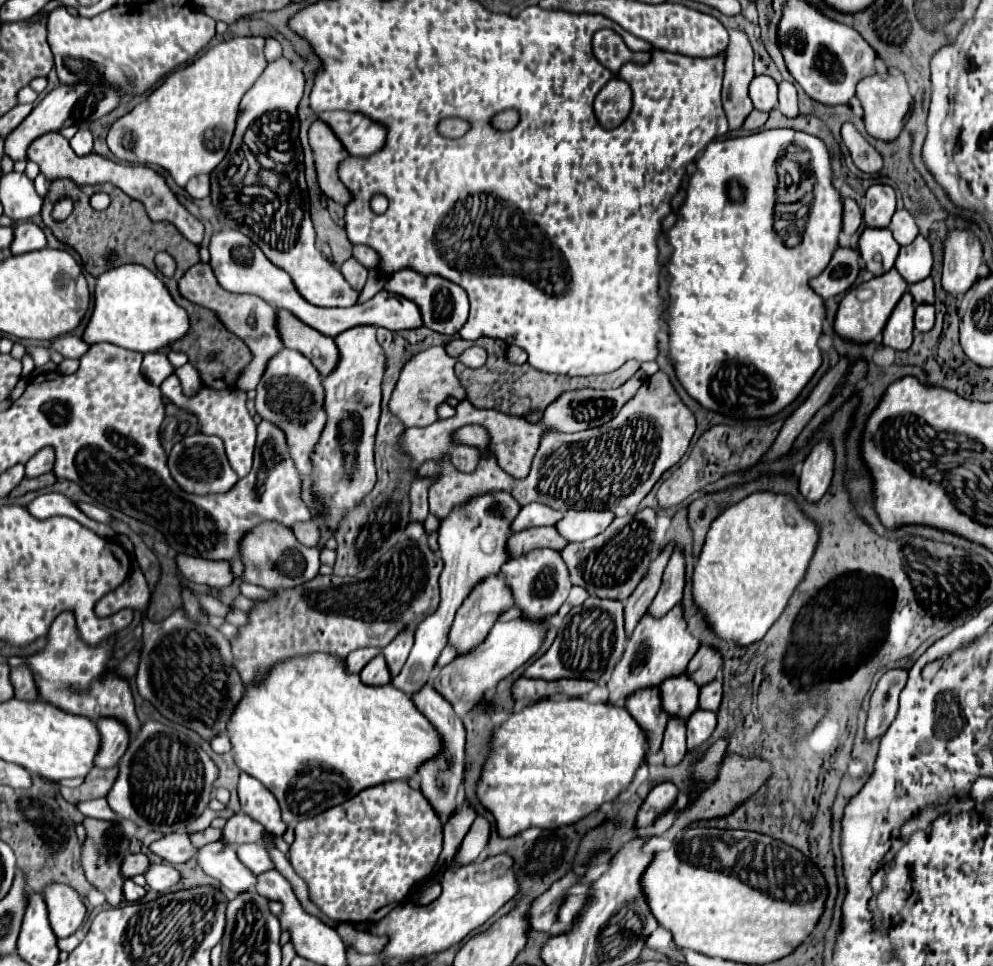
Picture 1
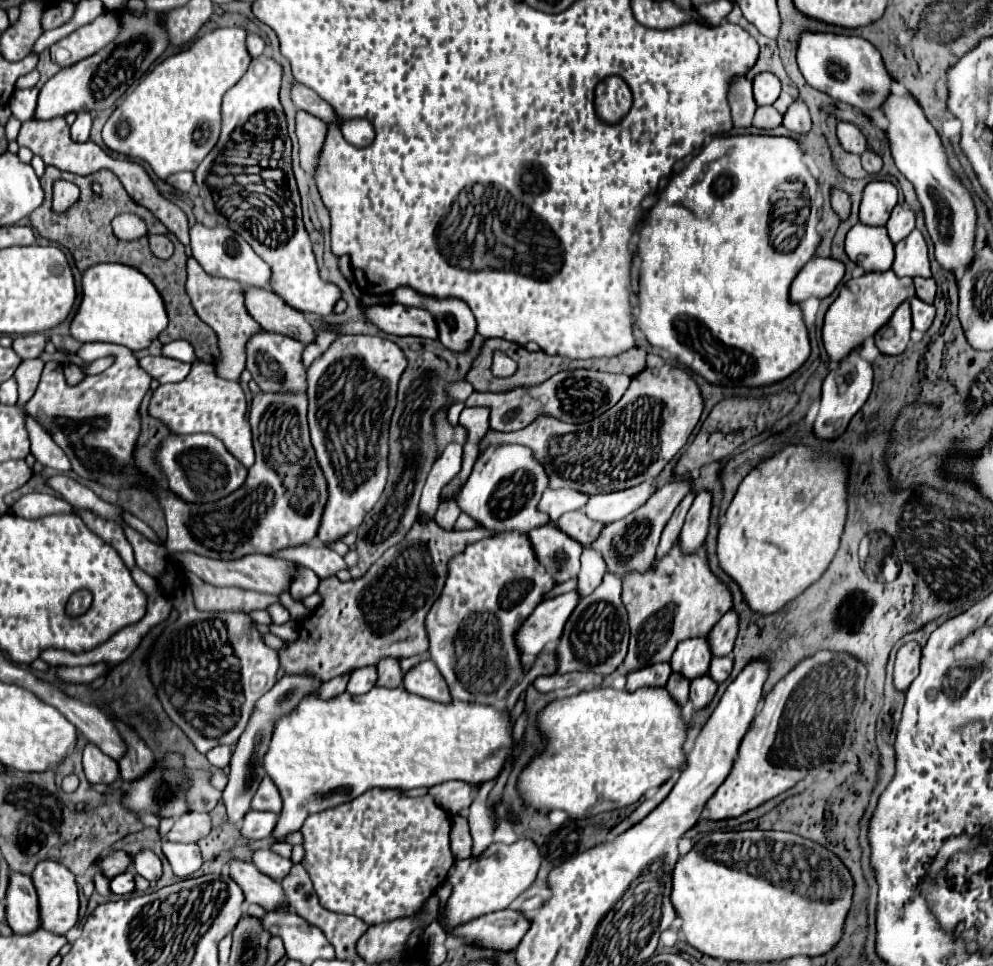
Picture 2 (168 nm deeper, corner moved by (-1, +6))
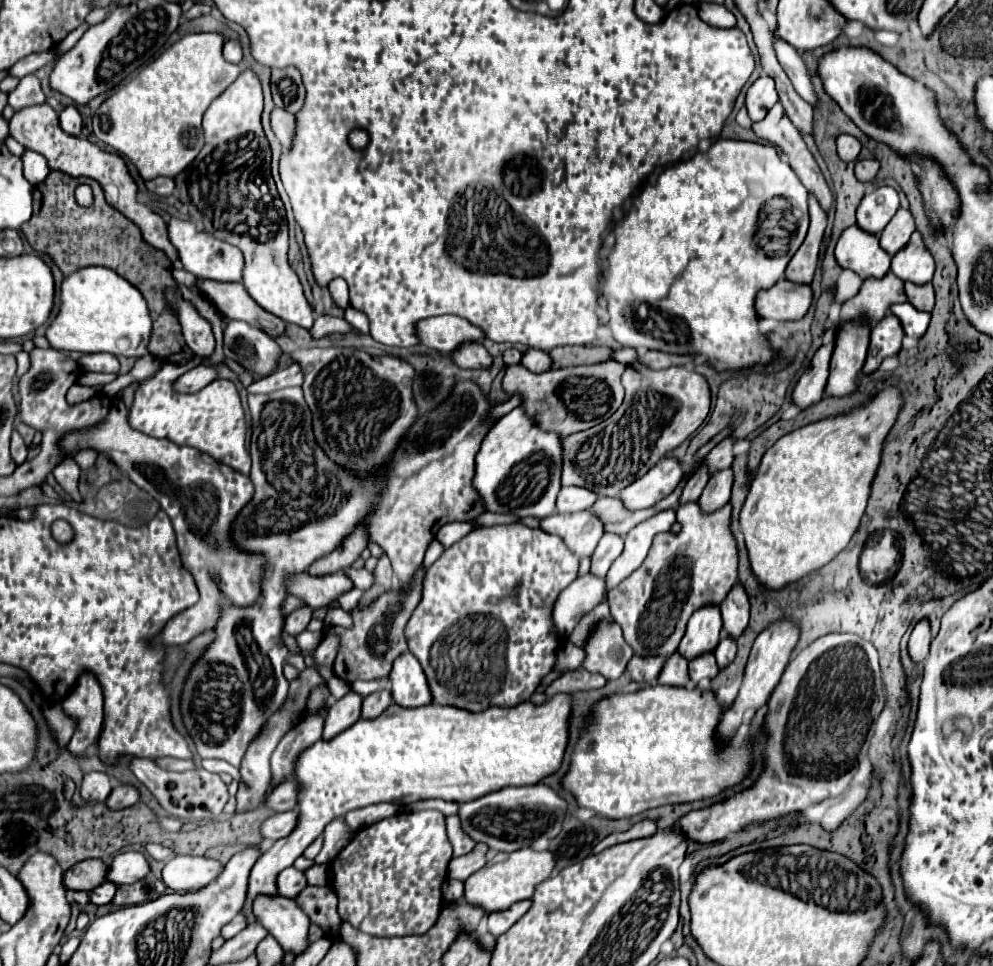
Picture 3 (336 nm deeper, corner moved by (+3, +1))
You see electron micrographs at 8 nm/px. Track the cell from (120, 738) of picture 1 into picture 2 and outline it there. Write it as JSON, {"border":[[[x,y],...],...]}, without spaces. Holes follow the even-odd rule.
{"border":[[[87,743],[83,749],[83,769],[91,783],[113,783],[119,777],[119,765],[113,757],[101,753],[97,745]]]}

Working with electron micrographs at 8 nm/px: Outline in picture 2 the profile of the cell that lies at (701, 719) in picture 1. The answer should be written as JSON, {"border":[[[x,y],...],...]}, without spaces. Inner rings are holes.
{"border":[[[709,675],[693,679],[691,681],[691,693],[689,693],[689,701],[693,703],[693,709],[695,711],[705,709],[711,703],[715,691],[717,691],[717,685]]]}

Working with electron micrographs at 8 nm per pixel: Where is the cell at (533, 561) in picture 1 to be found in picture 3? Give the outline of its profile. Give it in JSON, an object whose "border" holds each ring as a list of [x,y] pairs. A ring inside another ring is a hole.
{"border":[[[589,510],[573,514],[551,514],[541,522],[541,528],[549,534],[557,534],[565,544],[581,558],[591,556],[597,542],[605,534],[603,522]]]}

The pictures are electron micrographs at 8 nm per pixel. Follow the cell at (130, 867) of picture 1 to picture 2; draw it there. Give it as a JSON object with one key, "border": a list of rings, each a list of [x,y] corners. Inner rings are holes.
{"border":[[[113,851],[107,859],[103,859],[103,861],[99,863],[101,871],[103,871],[109,879],[111,879],[113,875],[119,875],[119,873],[127,871],[129,865],[131,865],[131,855],[127,855],[125,851]]]}

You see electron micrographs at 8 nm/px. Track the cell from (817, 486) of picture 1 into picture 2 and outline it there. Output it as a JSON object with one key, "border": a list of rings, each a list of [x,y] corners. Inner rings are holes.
{"border":[[[853,351],[849,357],[841,359],[837,367],[829,371],[829,375],[823,381],[823,397],[821,397],[821,407],[817,413],[817,419],[813,423],[813,433],[817,439],[833,441],[837,439],[849,425],[851,417],[861,409],[861,405],[867,401],[869,391],[873,383],[873,369],[871,365]]]}

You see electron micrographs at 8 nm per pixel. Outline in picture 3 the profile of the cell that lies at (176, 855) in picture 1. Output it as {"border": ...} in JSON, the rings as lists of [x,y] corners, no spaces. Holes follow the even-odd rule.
{"border":[[[175,856],[163,868],[163,882],[173,892],[185,894],[205,888],[221,874],[223,864],[205,856]]]}

